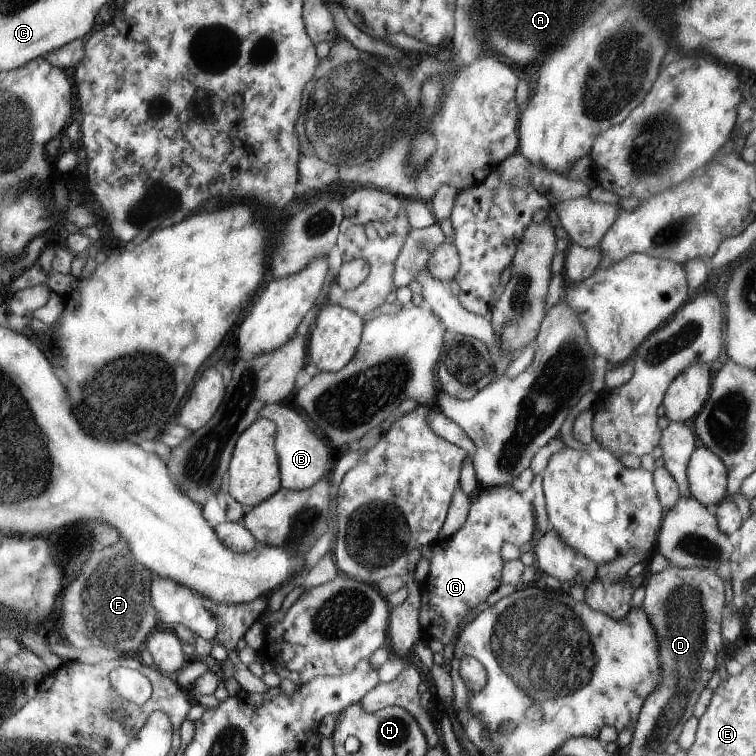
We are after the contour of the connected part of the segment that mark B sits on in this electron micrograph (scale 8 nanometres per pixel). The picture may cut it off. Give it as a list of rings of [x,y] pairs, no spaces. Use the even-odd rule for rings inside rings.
[[[281,403],[266,405],[259,412],[260,417],[270,419],[277,424],[280,435],[278,440],[278,462],[281,478],[281,486],[288,490],[302,490],[316,484],[328,468],[328,460],[334,453],[326,439],[320,439],[310,430],[304,420],[304,416],[298,414],[296,410],[282,406]]]

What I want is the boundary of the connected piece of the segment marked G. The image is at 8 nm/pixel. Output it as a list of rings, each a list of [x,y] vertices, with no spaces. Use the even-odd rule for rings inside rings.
[[[480,486],[477,496],[470,498],[471,506],[464,526],[449,538],[433,543],[429,573],[421,589],[419,623],[424,640],[438,640],[443,646],[455,644],[464,616],[503,583],[501,572],[505,561],[501,557],[501,548],[506,543],[520,547],[534,538],[534,492],[536,488],[532,487],[519,493],[510,486]]]

